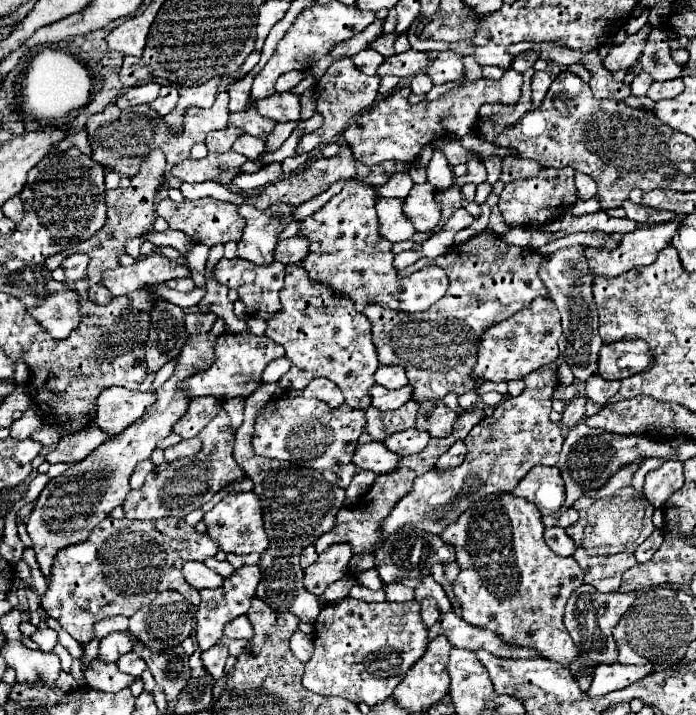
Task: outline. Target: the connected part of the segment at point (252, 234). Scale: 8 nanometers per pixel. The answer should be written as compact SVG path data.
M239 206L241 216L247 226L237 242L237 256L253 264L271 264L273 250L277 244L277 234L291 222L291 206L271 206L267 210L257 210L253 206Z

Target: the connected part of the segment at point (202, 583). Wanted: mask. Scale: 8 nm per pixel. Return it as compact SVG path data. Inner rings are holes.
M185 562L183 576L197 590L217 588L219 584L223 584L223 578L219 574L215 574L213 570L209 570L203 562Z

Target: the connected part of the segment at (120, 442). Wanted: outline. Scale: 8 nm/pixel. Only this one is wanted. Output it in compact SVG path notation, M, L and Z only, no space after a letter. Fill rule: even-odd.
M193 334L187 338L185 348L181 348L181 354L177 356L175 372L173 376L157 388L157 400L151 406L151 410L141 416L135 424L131 424L125 432L119 436L103 442L99 448L95 448L85 460L73 464L69 470L65 470L61 476L47 482L41 496L35 500L35 508L27 520L27 532L33 540L33 550L37 554L39 568L43 576L49 580L51 566L55 562L55 556L61 548L79 544L87 540L91 530L111 514L113 508L121 506L125 502L129 488L129 478L133 474L133 468L139 460L145 460L155 450L157 442L167 438L179 418L185 416L191 398L185 396L181 390L181 382L205 368L209 368L215 360L215 334Z

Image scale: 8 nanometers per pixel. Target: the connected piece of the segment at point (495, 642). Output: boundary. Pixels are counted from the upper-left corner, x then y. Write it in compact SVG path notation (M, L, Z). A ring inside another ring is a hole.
M447 612L445 616L439 616L439 620L429 628L429 640L445 634L455 648L467 648L467 650L487 650L499 658L531 658L539 656L535 650L529 648L517 648L507 646L501 642L501 638L485 628L477 628L467 624L463 618L459 618L455 612Z

